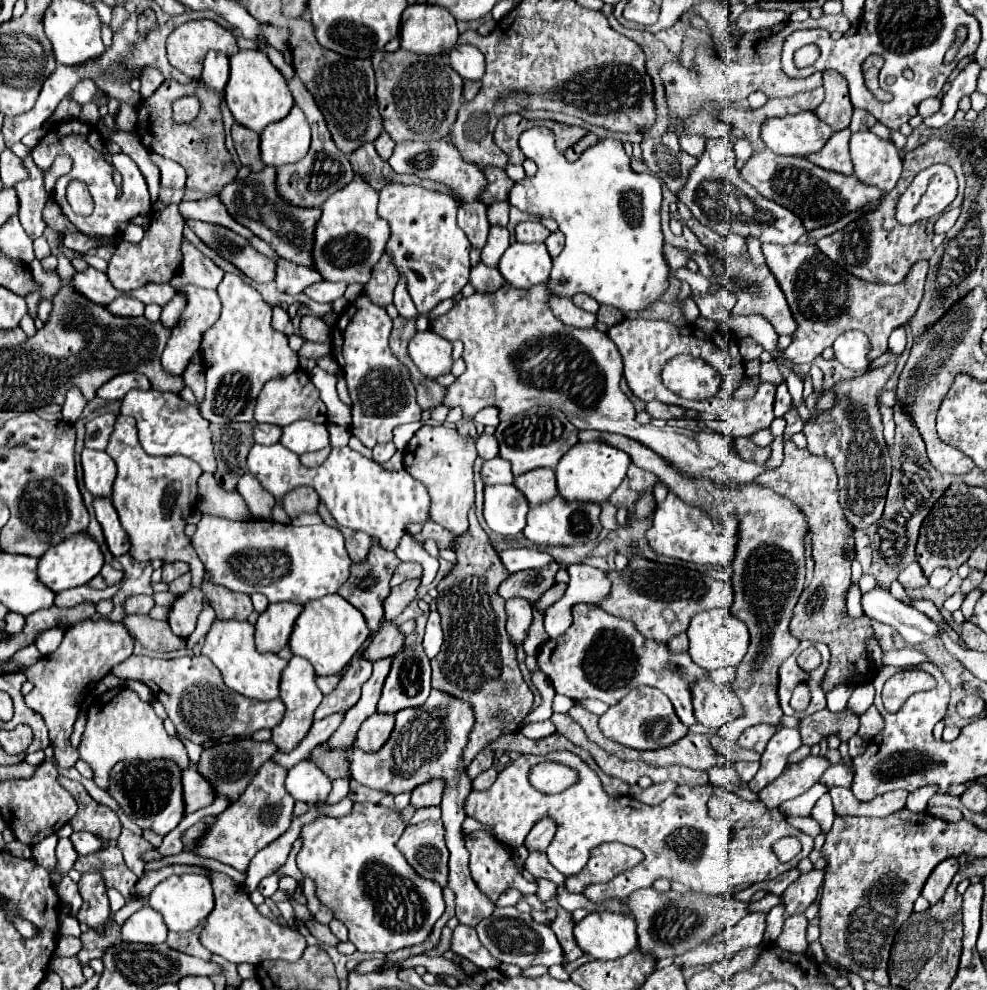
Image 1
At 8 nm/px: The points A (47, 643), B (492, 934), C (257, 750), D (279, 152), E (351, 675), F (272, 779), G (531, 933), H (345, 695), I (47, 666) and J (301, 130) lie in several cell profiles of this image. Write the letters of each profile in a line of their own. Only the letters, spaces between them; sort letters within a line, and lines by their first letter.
A
B G
C
D J
E H
F
I

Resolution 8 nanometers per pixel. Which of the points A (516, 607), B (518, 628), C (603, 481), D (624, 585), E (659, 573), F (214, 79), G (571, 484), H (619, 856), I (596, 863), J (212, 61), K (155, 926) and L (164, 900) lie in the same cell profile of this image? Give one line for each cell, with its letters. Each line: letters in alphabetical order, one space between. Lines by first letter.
A B
C G
D E
F J
H I
K
L

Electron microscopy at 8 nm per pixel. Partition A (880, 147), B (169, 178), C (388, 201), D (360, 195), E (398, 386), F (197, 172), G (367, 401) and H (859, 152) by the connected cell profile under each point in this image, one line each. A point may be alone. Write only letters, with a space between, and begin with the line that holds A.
A H
B
C
D
E G
F

